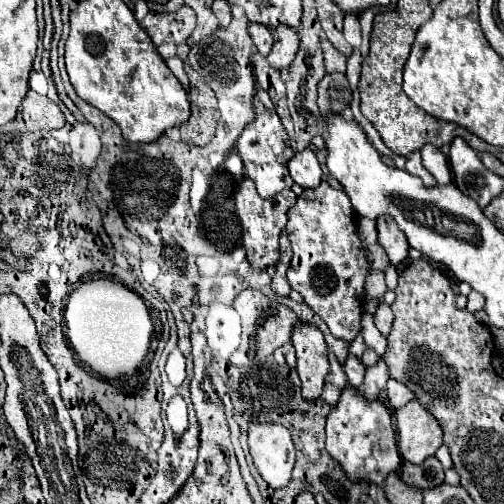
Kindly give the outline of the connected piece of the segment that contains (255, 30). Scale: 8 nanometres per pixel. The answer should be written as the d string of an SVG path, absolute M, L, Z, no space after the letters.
M249 24L249 34L251 34L253 44L257 46L259 54L261 56L267 56L271 52L271 46L273 46L271 32L263 24Z

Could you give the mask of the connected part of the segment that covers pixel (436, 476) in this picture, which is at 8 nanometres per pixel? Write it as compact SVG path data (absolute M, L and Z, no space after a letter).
M429 456L421 464L403 462L401 478L405 482L411 482L411 486L421 486L421 490L429 490L429 488L441 486L445 474L443 474L441 462L435 456Z

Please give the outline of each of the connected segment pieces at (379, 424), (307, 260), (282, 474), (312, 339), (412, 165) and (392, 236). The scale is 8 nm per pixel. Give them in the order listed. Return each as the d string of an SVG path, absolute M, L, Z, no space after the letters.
M345 386L339 402L327 416L327 452L335 458L351 480L363 478L367 482L383 484L389 472L397 470L401 456L397 452L397 440L391 420L391 410L379 400L367 400L357 388Z
M321 180L317 188L303 190L297 204L289 210L285 230L293 248L293 258L287 270L291 288L303 294L305 302L321 316L335 338L353 342L361 330L369 262L347 194L331 188L325 180Z
M251 424L247 442L253 464L261 478L273 488L287 486L295 466L291 432L281 424Z
M295 324L291 342L297 352L297 372L301 378L303 398L313 402L321 396L327 374L327 344L313 324Z
M415 150L415 152L411 152L409 156L407 156L407 172L409 174L415 174L415 176L419 176L421 180L423 180L423 184L425 186L433 186L433 184L437 184L435 182L435 178L423 168L423 164L421 164L421 154L419 154L419 150Z
M387 216L377 218L377 232L379 232L379 244L385 248L389 262L397 268L409 256L409 244L405 234L397 230L395 222L391 222L391 218Z

